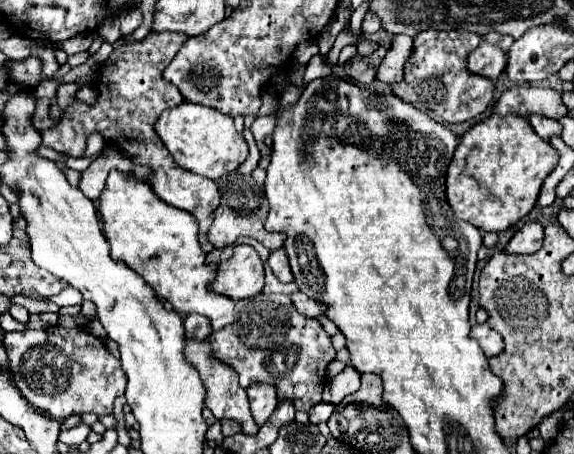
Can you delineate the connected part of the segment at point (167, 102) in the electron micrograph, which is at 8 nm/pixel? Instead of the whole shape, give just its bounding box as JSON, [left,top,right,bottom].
[41,32,219,253]

